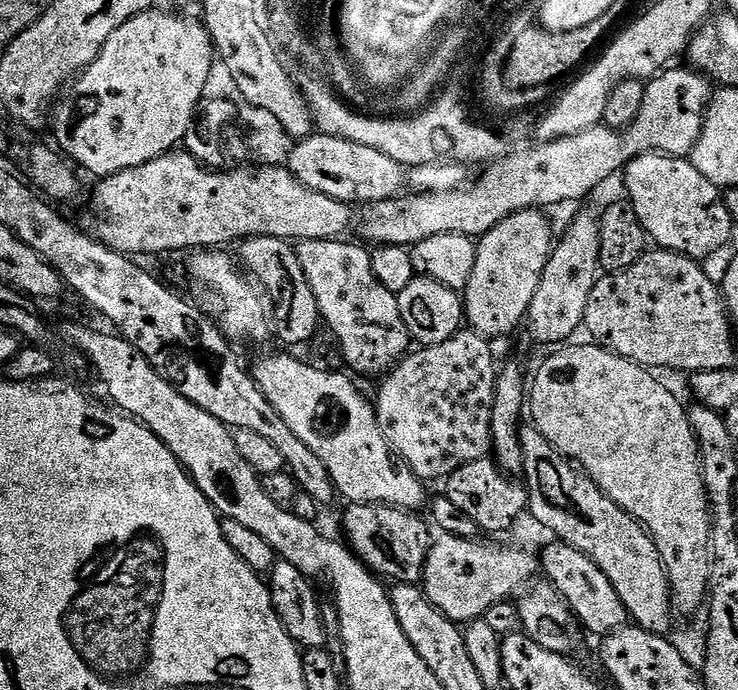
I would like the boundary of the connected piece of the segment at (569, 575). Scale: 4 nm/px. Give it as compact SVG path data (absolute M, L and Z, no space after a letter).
M551 542L544 548L544 553L539 553L538 564L546 575L547 583L555 588L556 593L567 602L572 611L575 623L581 624L588 632L593 632L597 638L603 638L614 632L620 631L629 623L630 617L626 606L622 606L622 598L614 594L614 586L610 586L610 578L586 558L574 546Z

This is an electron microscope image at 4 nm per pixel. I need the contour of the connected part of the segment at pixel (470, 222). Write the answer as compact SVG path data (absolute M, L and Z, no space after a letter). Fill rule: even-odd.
M669 67L647 81L642 98L642 110L638 110L638 116L634 118L630 127L617 130L597 126L566 138L533 143L533 148L528 148L525 152L513 151L503 160L495 161L485 171L489 172L485 174L484 180L477 182L476 188L464 186L449 192L421 192L411 194L412 196L404 194L394 200L374 202L363 209L364 225L360 228L359 239L372 246L393 244L399 248L408 248L426 238L434 238L434 234L462 234L479 238L515 212L549 210L548 208L554 207L555 204L568 204L571 200L580 200L583 196L590 195L595 188L602 187L616 171L617 175L635 156L659 152L661 156L687 157L702 134L704 113L708 109L714 88L708 77L701 76L691 67L676 67Z

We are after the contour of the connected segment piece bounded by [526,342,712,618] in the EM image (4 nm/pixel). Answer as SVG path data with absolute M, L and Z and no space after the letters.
M591 342L580 344L577 348L568 347L572 346L564 346L553 351L556 353L537 370L536 377L533 380L531 377L530 395L526 400L527 407L530 409L530 416L532 412L531 423L540 431L542 438L546 438L546 442L550 442L550 446L555 452L563 456L565 460L579 465L589 480L594 481L621 510L630 514L644 527L644 531L651 536L654 546L658 550L660 561L664 563L664 573L668 576L668 591L672 594L673 609L679 615L681 612L684 618L691 617L692 612L698 610L700 604L705 603L708 594L708 575L712 565L708 551L708 539L712 529L712 515L708 513L708 495L704 489L704 479L700 469L700 454L696 446L696 434L692 431L692 424L688 420L685 405L680 405L679 398L666 385L659 384L652 377L655 375L649 369L642 368L621 356L615 356L613 352L607 352L605 348Z

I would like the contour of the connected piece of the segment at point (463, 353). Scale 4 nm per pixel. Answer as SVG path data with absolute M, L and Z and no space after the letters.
M461 330L446 342L416 350L420 352L409 351L379 381L380 393L376 400L374 396L374 407L382 438L386 438L388 447L420 480L443 481L454 474L454 470L475 460L483 460L489 455L492 446L490 418L498 363L492 357L492 348L488 344L491 343L485 337L471 330Z

